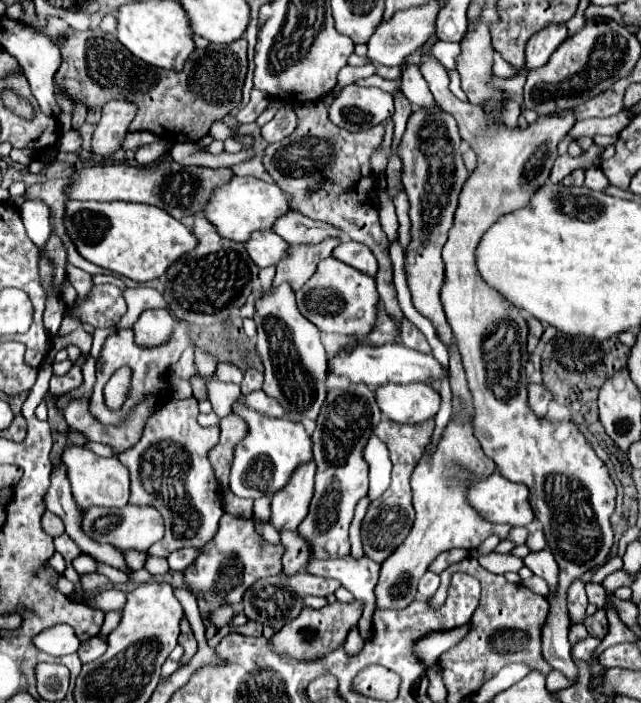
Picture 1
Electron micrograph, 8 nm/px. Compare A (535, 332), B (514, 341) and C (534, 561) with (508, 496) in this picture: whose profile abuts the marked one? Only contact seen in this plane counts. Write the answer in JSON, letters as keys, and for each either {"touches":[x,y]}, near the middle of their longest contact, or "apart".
{"A":"apart","B":{"touches":[522,484]},"C":"apart"}

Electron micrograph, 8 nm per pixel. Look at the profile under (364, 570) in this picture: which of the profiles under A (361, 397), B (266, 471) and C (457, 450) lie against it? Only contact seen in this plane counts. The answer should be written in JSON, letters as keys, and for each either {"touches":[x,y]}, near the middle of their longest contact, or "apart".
{"A":{"touches":[329,558]},"B":"apart","C":{"touches":[376,585]}}

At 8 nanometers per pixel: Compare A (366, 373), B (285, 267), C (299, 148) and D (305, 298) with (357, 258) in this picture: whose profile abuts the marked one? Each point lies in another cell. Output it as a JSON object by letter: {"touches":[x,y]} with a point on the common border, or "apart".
{"A":"apart","B":{"touches":[336,246]},"C":{"touches":[369,249]},"D":{"touches":[352,266]}}

